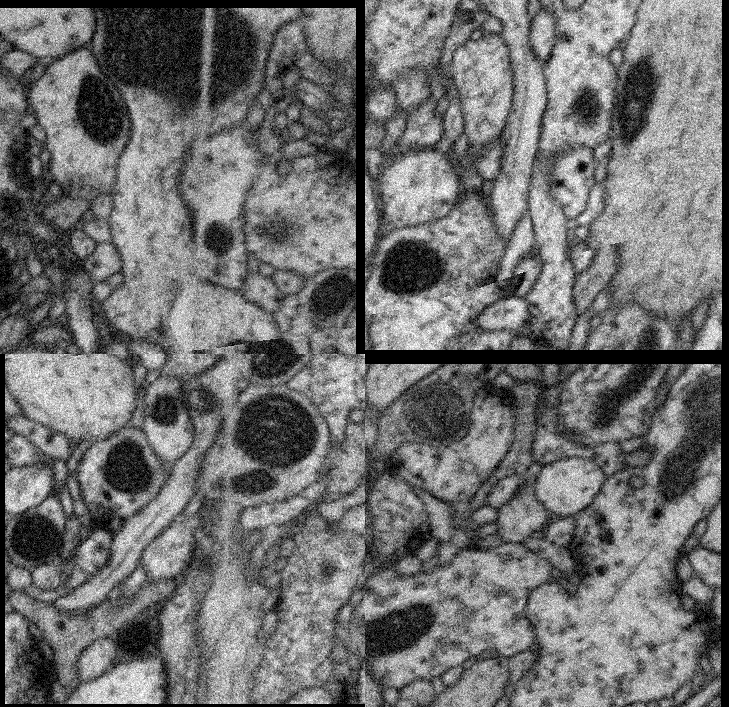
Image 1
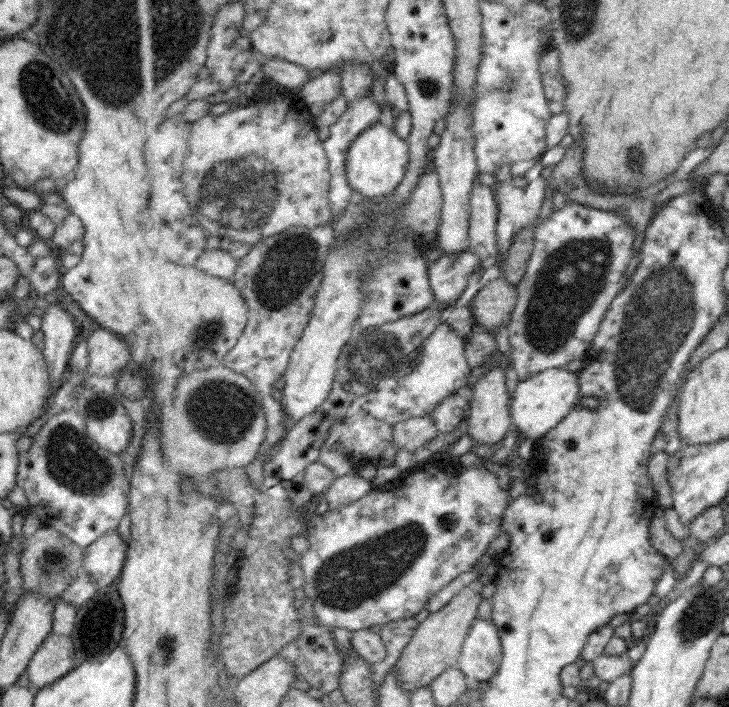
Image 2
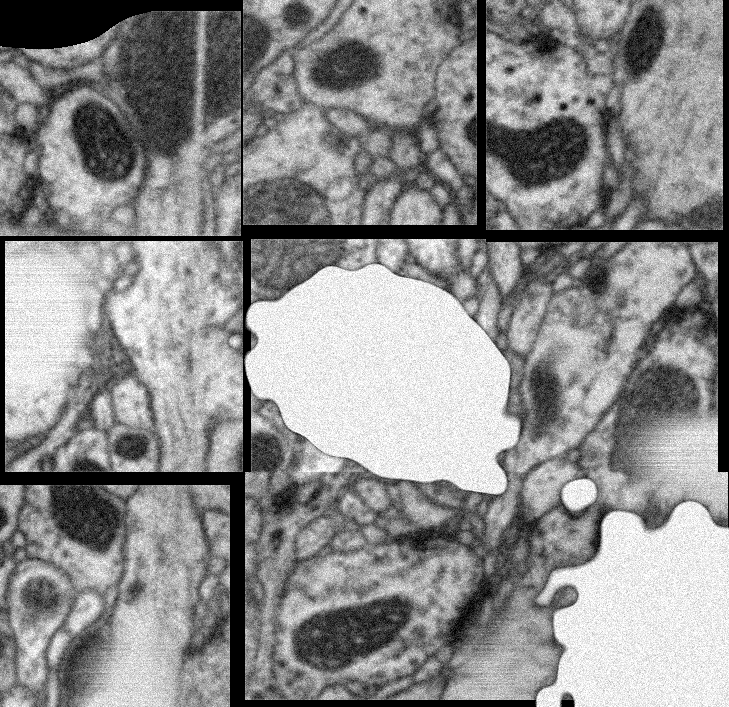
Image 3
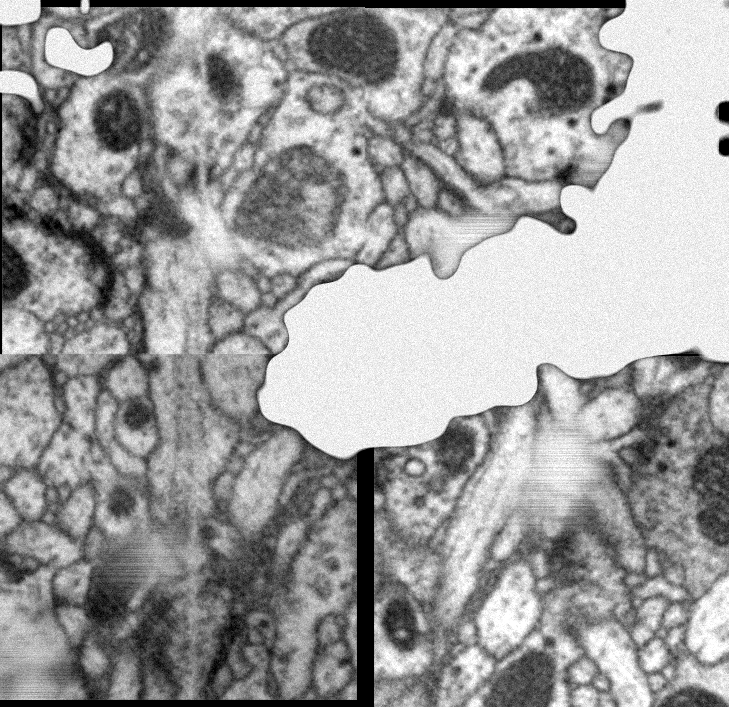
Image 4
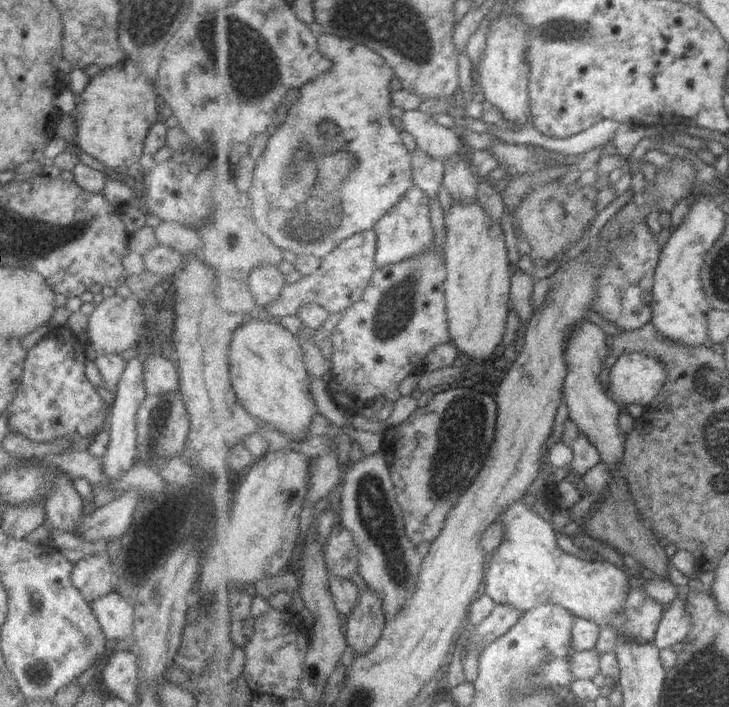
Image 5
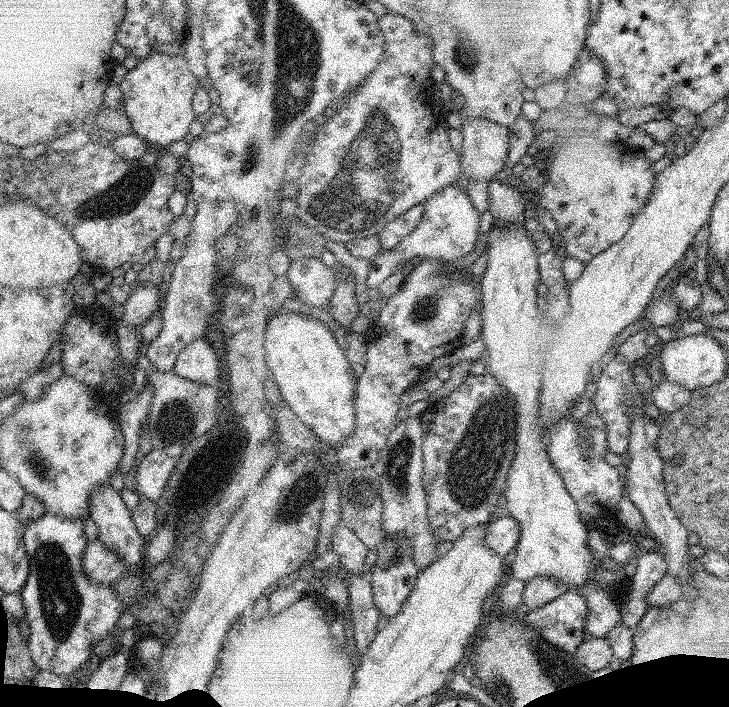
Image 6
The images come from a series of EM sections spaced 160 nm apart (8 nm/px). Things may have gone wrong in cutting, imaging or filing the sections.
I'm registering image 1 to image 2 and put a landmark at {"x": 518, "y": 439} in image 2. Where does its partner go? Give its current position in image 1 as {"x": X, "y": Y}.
{"x": 547, "y": 522}

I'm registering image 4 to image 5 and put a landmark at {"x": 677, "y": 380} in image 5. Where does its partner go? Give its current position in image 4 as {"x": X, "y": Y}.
{"x": 665, "y": 409}

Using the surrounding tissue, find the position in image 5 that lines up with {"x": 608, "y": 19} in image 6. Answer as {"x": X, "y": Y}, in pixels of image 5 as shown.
{"x": 559, "y": 29}

